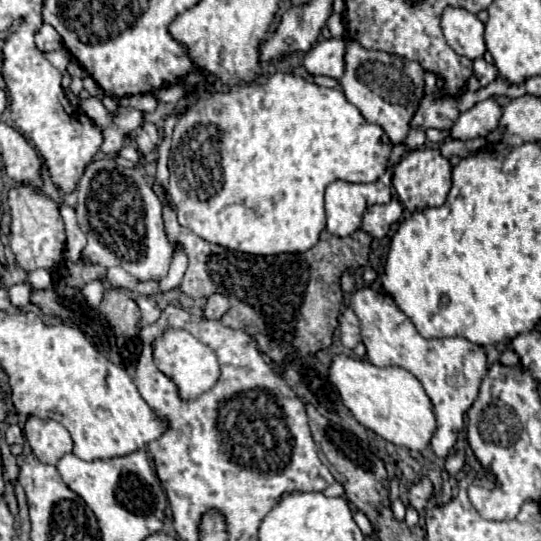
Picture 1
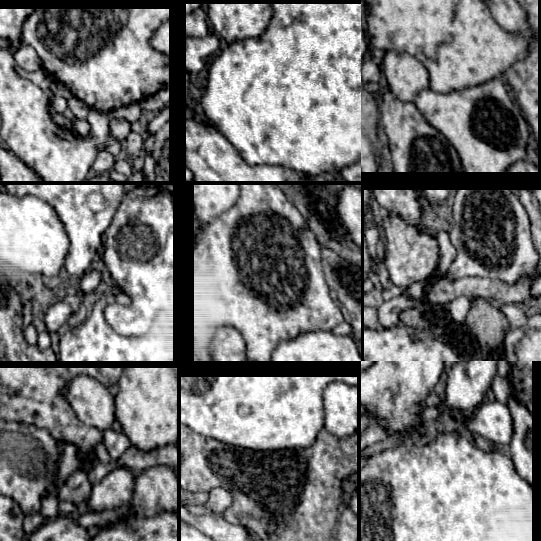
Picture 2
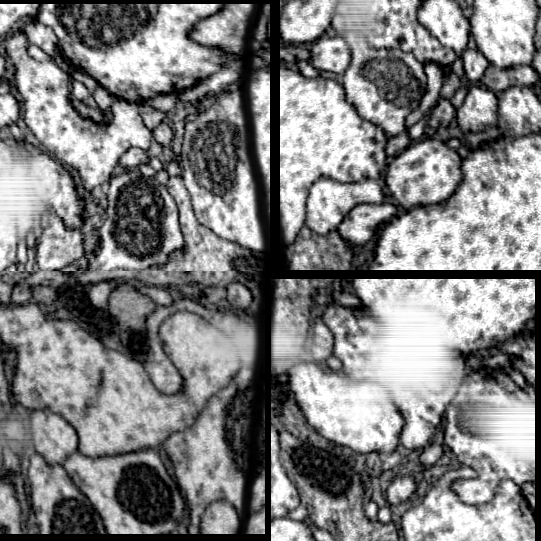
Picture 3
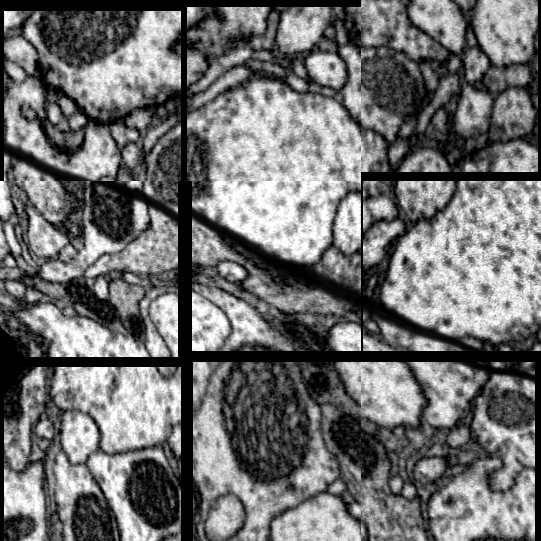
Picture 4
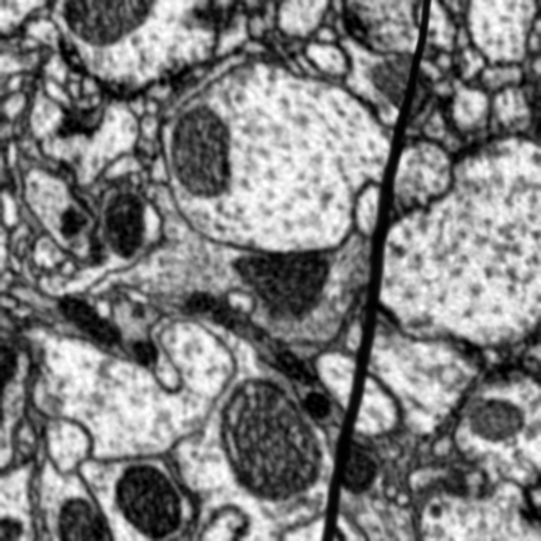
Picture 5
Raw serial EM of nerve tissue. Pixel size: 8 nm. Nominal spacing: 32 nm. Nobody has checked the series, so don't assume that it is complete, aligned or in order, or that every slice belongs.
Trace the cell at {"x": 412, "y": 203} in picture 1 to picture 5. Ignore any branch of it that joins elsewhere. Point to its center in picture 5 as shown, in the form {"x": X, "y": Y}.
{"x": 419, "y": 170}

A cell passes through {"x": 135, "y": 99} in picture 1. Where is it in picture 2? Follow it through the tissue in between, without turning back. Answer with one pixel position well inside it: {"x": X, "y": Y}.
{"x": 131, "y": 114}

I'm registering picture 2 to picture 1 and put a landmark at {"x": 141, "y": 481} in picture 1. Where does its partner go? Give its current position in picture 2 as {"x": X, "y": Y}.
{"x": 498, "y": 109}

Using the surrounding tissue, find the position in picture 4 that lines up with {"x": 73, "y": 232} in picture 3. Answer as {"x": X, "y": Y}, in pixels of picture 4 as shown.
{"x": 55, "y": 220}

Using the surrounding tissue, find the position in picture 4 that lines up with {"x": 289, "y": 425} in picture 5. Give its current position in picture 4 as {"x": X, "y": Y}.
{"x": 285, "y": 404}

